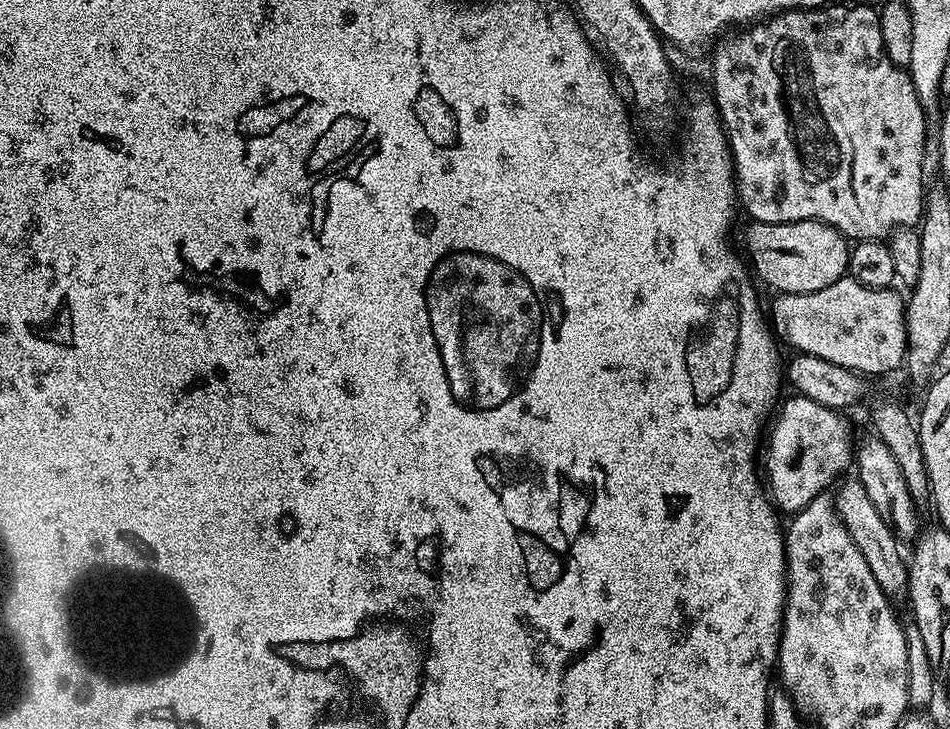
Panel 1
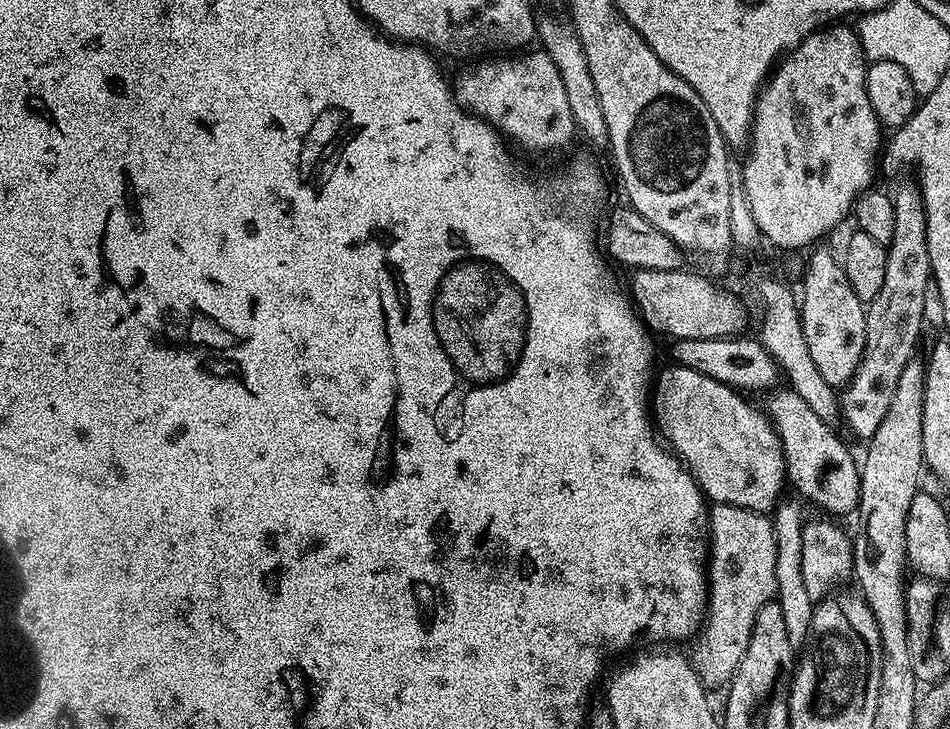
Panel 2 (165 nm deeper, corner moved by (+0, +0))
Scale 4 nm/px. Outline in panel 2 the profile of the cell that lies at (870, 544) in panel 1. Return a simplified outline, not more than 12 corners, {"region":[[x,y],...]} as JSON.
{"region":[[793,388],[763,397],[789,485],[828,512],[860,503],[860,469]]}

